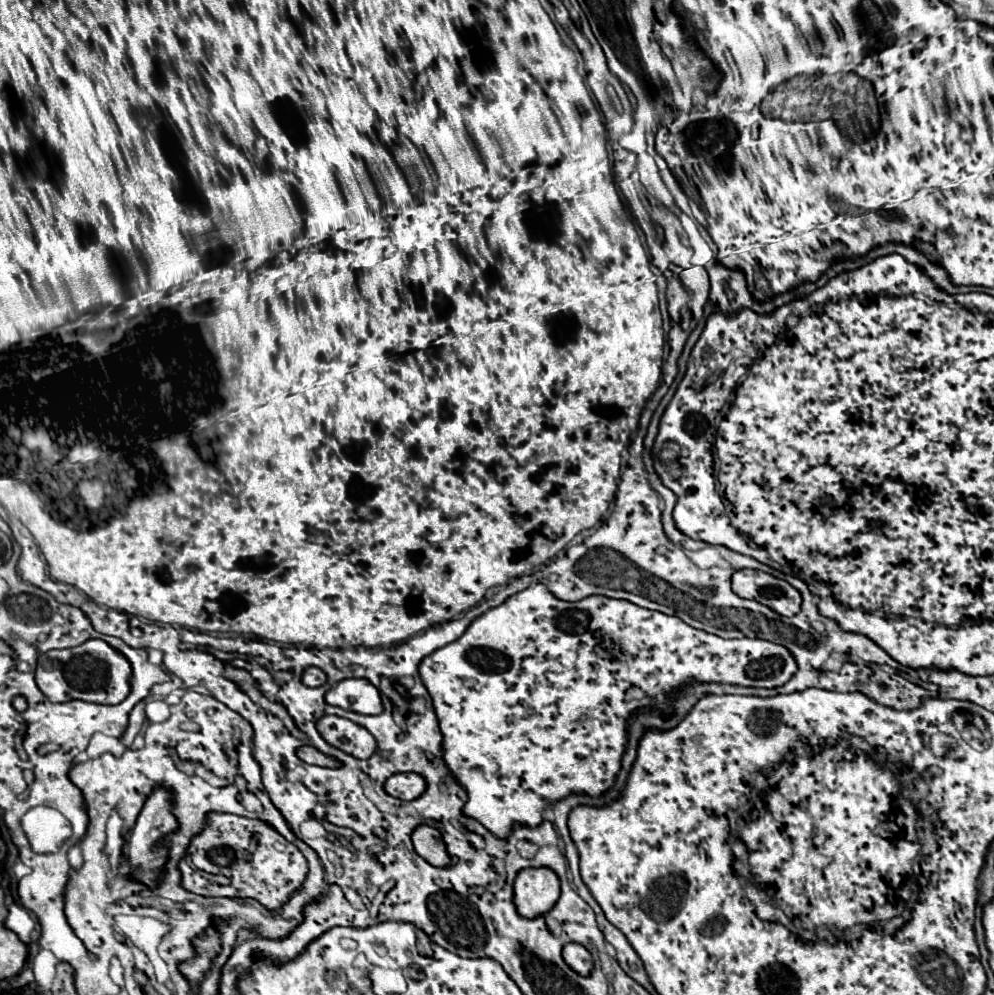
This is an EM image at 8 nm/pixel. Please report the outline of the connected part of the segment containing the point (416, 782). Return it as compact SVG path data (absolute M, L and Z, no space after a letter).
M393 774L385 780L385 792L399 800L415 800L425 790L425 780L419 774Z

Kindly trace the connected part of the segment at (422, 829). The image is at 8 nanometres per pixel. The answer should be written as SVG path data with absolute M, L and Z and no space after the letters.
M419 826L413 832L413 846L415 852L427 860L431 866L437 868L445 868L449 864L449 856L447 856L447 848L443 844L441 832L437 828L431 826Z

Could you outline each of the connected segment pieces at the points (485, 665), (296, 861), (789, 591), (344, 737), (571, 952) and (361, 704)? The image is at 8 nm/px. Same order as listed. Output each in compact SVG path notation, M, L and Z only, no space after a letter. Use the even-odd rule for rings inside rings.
M543 584L517 592L501 606L487 610L469 624L463 636L419 662L419 676L433 696L433 708L443 734L443 760L467 792L463 814L483 824L497 838L507 838L515 824L537 828L543 822L543 808L553 806L569 794L589 794L593 798L605 794L621 770L629 718L639 712L637 708L651 704L663 718L671 718L671 692L691 680L703 684L719 682L747 688L779 688L795 670L797 664L793 656L781 644L761 638L725 640L691 628L677 616L607 596L587 596L577 602L565 602L555 598ZM603 648L613 652L613 658L603 660ZM631 686L645 692L645 702L627 700ZM593 766L595 770L599 766L599 780L587 780L583 776L593 770ZM535 772L547 780L533 780Z
M209 812L205 828L191 838L189 848L193 850L193 858L185 854L179 862L181 884L187 892L213 898L253 898L275 914L279 914L291 894L303 886L309 872L305 856L279 832L275 832L275 828L263 824L263 820L251 820L235 814ZM227 848L239 856L239 864L235 864L235 856L231 856Z
M737 570L733 574L733 592L769 606L781 616L795 616L801 610L801 594L789 582L759 570Z
M323 716L315 724L323 740L331 746L355 756L355 758L369 758L377 750L375 738L359 724L339 718L339 716Z
M565 944L563 946L563 960L569 964L571 970L579 972L579 976L589 976L593 970L593 958L589 954L587 948L583 948L581 944Z
M361 678L341 680L325 694L325 702L331 706L339 706L343 710L359 712L359 714L383 712L379 690L369 680L361 680Z

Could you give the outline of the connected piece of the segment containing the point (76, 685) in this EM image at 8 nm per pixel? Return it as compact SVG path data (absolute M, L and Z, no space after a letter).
M87 640L67 650L49 650L39 656L35 670L35 682L51 702L85 700L95 704L119 704L129 694L129 678L129 662L103 640Z

